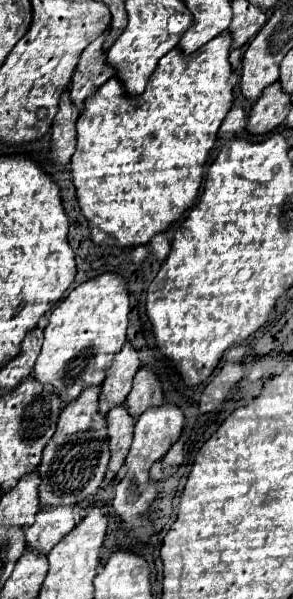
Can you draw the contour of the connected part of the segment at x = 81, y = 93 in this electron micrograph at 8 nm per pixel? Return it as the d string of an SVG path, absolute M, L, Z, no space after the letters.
M107 30L81 52L77 72L73 74L73 80L71 80L71 88L69 88L71 100L81 110L83 110L83 100L91 96L105 80L109 80L115 74L113 66L107 64L107 52L103 50L105 36L107 36Z

